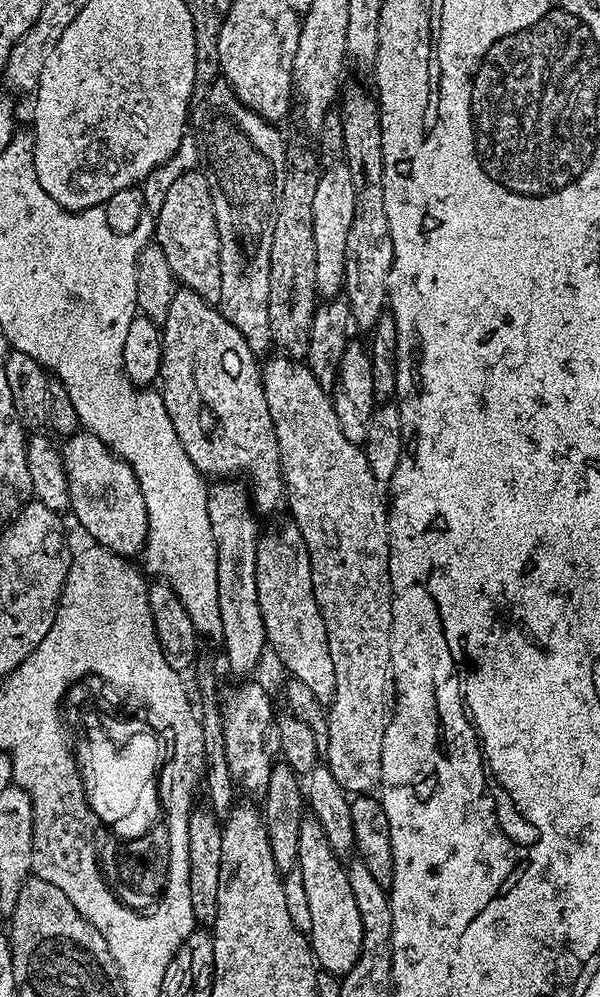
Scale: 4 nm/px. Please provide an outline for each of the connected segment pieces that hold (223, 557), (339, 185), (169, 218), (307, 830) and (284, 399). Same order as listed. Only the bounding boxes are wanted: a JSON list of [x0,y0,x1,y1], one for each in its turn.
[[208,478,268,678],[314,162,354,297],[154,172,222,302],[298,818,365,977],[262,354,398,794]]

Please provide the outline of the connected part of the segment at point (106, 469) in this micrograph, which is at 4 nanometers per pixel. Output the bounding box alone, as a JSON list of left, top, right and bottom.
[63,430,148,558]

